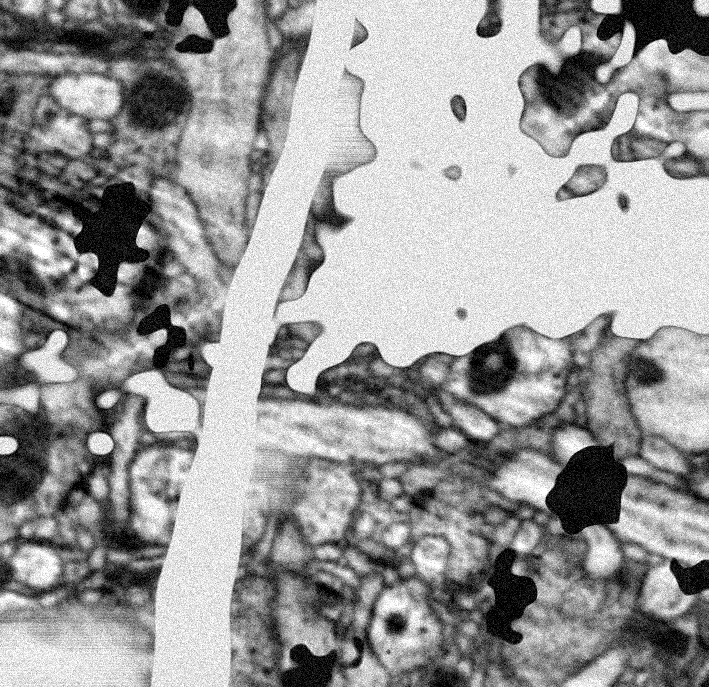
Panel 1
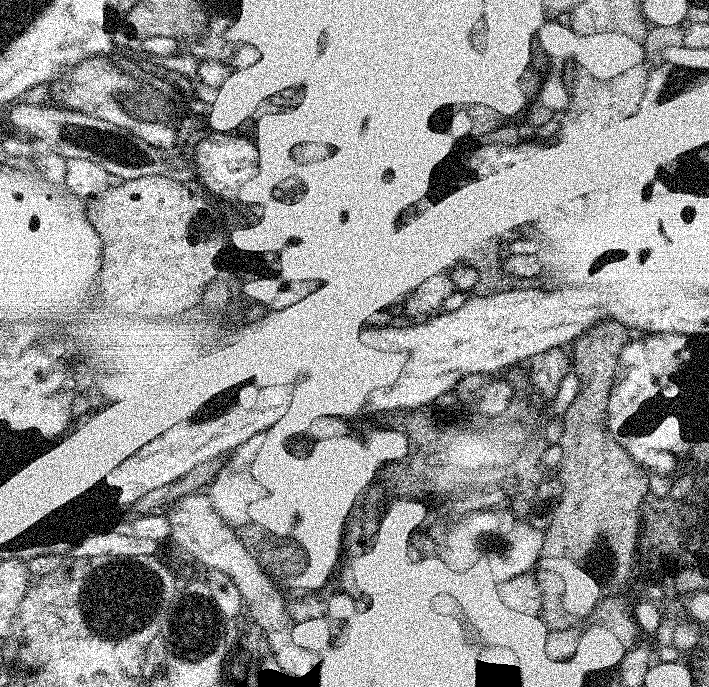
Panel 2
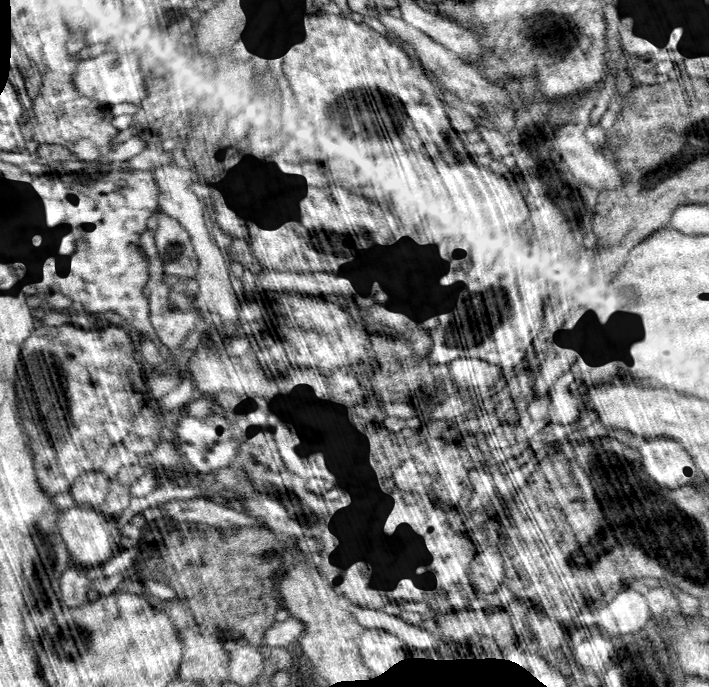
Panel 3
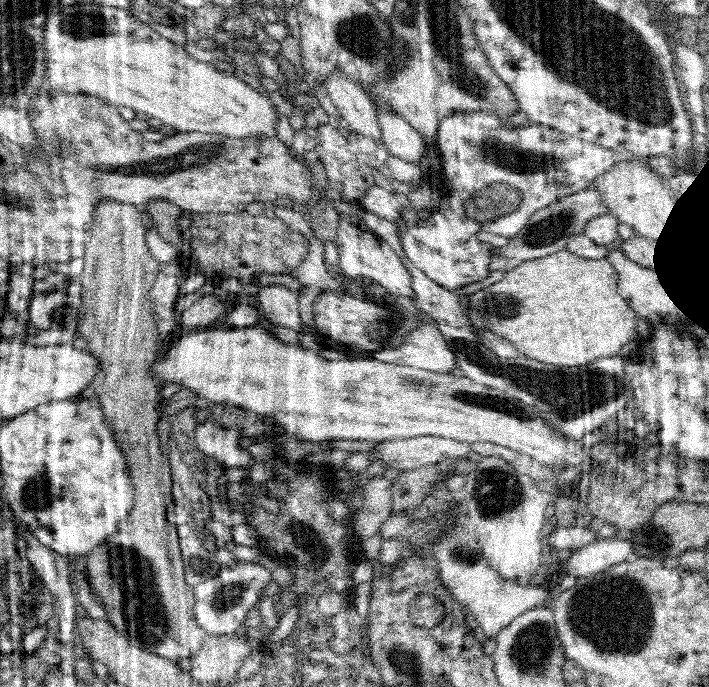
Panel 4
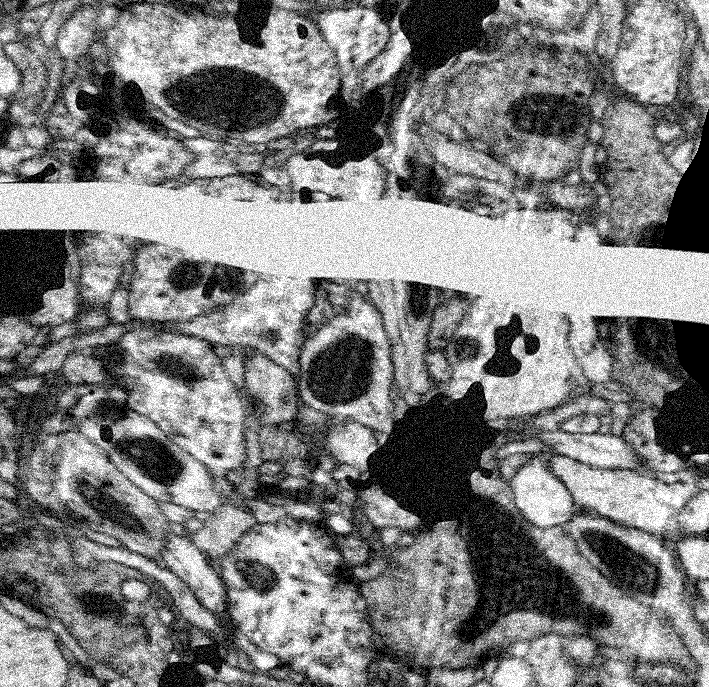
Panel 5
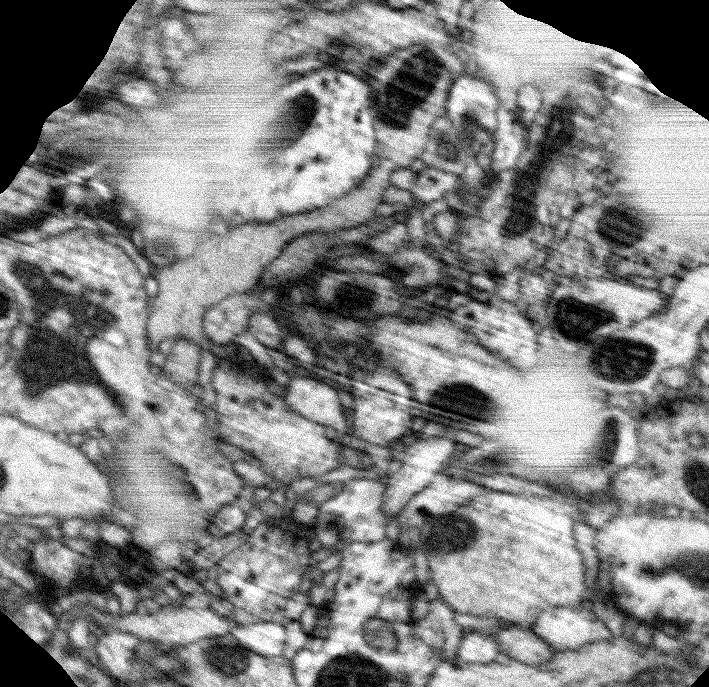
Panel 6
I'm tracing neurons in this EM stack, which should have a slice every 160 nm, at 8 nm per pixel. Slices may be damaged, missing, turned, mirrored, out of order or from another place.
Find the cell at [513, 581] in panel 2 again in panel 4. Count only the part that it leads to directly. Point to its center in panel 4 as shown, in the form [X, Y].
[220, 658]

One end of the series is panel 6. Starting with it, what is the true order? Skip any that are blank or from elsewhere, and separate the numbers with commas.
6, 4, 2, 1, 3, 5

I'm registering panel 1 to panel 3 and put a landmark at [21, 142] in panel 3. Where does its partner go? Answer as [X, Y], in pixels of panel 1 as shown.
[24, 156]

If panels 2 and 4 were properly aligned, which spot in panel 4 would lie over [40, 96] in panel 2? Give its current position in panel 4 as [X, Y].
[618, 160]

